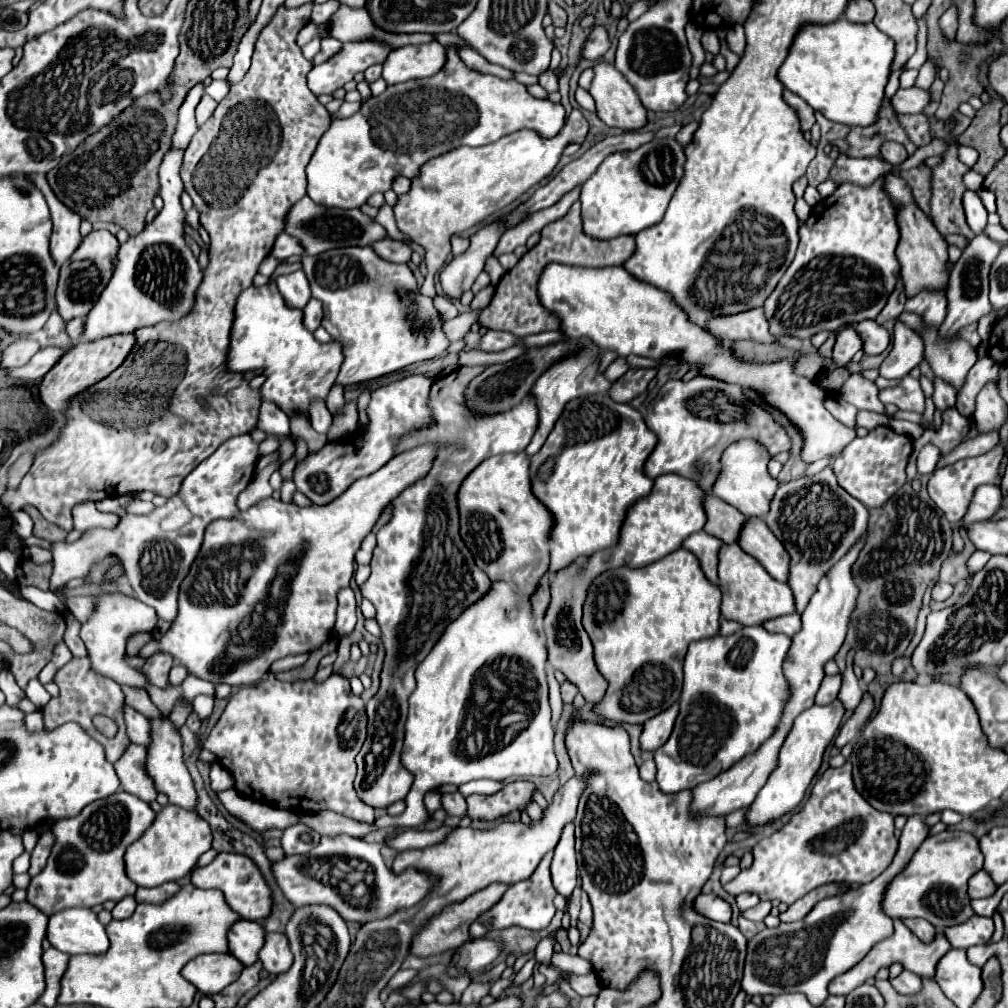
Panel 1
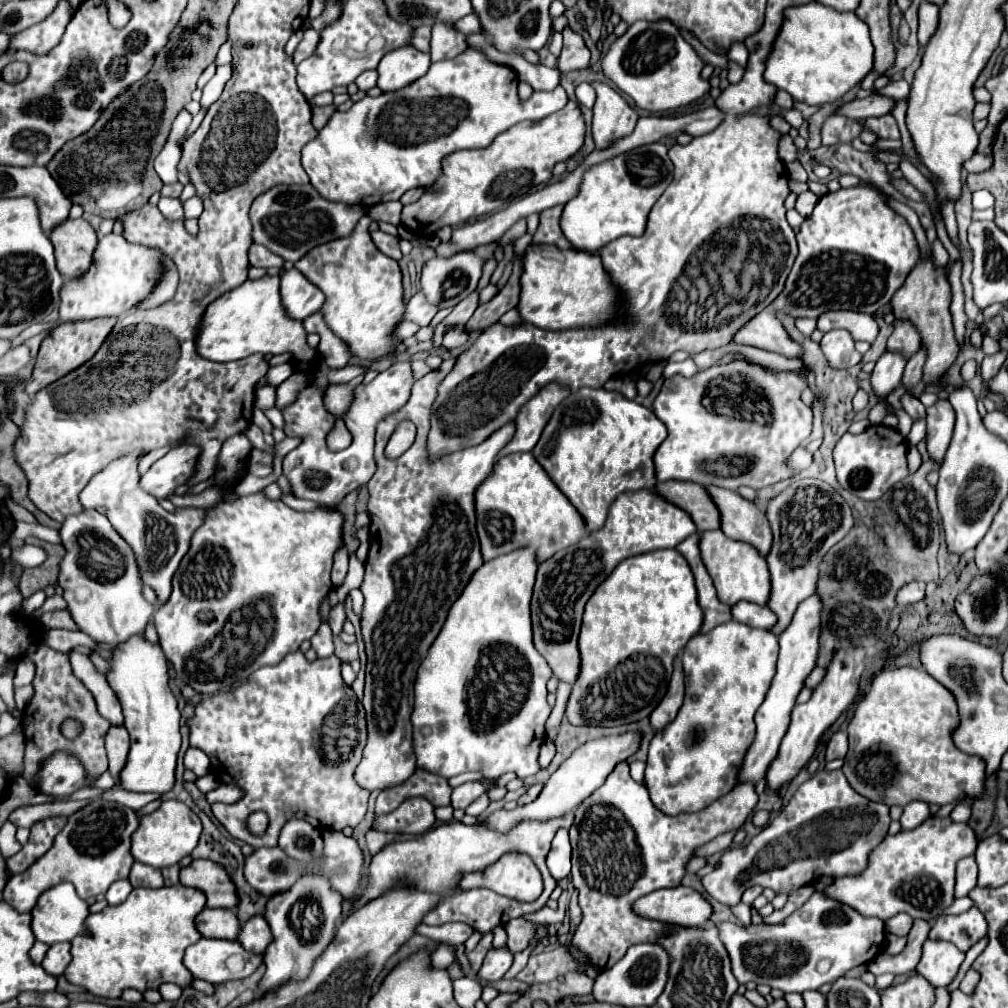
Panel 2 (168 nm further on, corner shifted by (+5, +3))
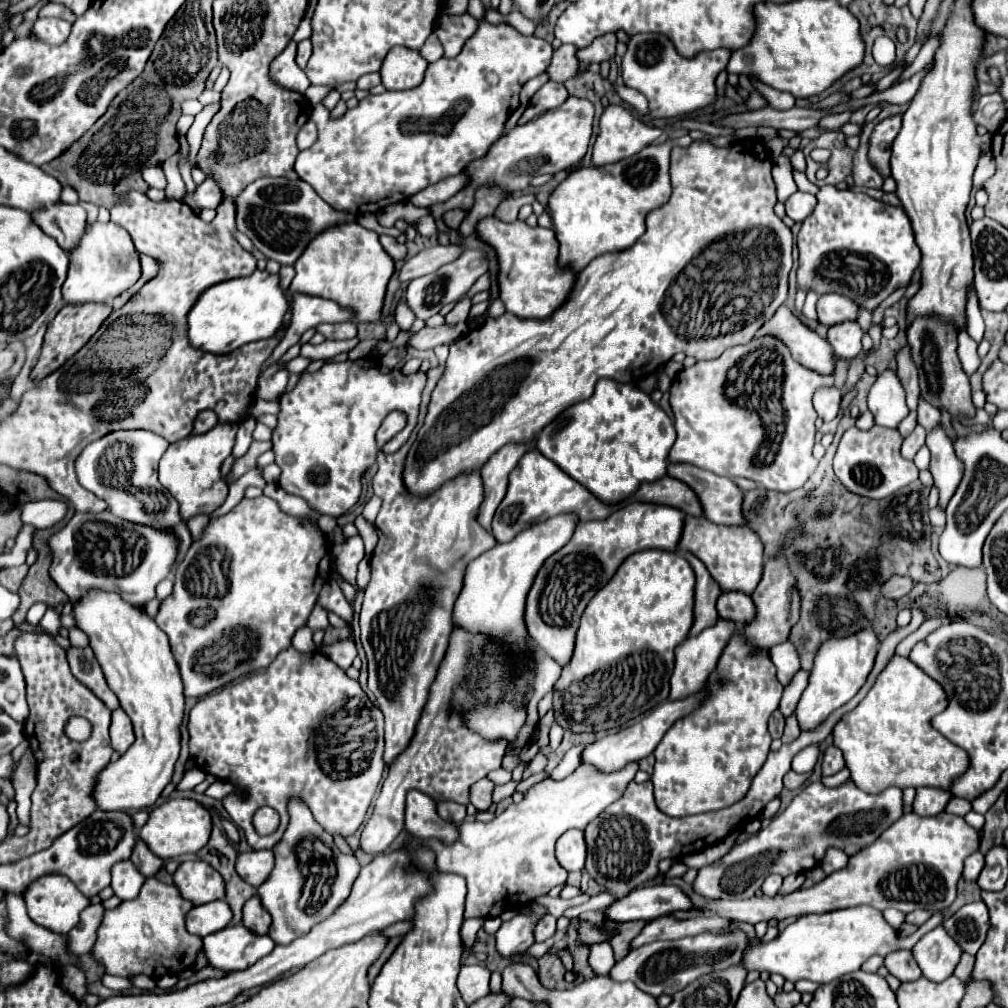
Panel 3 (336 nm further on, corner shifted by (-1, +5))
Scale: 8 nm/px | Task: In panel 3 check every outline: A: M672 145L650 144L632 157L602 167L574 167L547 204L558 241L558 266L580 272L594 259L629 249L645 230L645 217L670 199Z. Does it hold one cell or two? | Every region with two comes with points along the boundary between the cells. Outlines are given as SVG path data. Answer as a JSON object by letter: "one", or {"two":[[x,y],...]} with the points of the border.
{"A":"one"}

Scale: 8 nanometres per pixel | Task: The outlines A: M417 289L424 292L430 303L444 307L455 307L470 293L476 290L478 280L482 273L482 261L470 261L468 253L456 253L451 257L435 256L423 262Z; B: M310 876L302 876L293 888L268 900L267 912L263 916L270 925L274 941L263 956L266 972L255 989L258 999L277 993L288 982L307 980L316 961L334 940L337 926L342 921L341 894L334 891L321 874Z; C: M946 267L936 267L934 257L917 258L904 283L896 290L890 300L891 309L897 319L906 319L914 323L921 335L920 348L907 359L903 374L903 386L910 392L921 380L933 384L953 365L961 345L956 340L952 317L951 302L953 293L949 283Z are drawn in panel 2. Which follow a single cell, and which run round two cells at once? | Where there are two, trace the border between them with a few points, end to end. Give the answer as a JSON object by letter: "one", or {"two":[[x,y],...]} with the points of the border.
{"A":"one","B":"one","C":{"two":[[921,344],[924,345],[926,351],[922,367],[923,379]]}}

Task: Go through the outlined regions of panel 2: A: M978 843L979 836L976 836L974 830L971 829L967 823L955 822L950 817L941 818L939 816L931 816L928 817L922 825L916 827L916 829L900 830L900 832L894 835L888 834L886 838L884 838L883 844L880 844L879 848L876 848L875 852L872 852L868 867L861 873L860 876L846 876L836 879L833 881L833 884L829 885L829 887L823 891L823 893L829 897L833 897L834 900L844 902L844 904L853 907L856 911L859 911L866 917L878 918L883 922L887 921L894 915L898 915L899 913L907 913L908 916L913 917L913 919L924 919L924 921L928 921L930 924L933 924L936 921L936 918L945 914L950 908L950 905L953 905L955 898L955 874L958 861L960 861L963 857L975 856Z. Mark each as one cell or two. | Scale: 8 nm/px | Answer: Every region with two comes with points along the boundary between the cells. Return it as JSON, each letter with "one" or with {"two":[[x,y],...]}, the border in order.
{"A":"one"}

